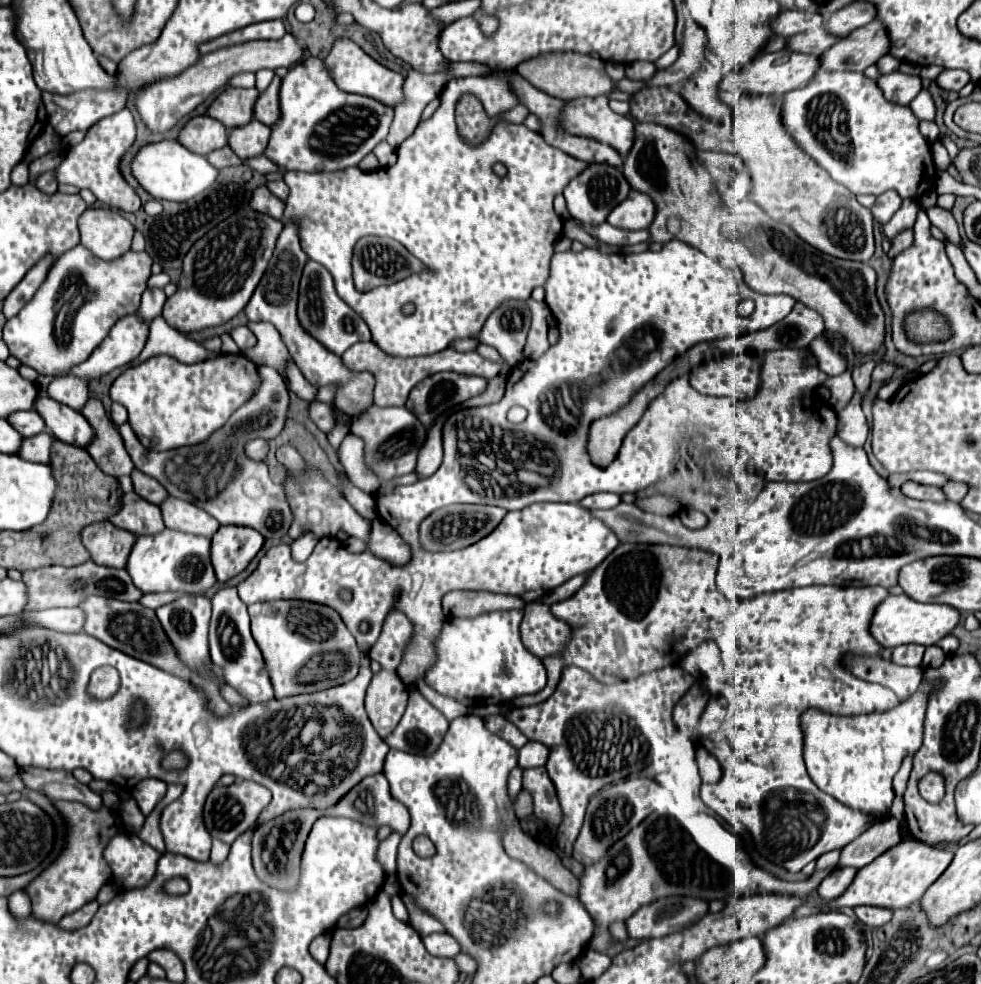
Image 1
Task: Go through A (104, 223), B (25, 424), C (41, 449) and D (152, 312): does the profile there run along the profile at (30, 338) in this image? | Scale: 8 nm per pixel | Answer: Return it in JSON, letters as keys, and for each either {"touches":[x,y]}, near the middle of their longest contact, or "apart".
{"A":{"touches":[97,257]},"B":"apart","C":"apart","D":{"touches":[140,300]}}

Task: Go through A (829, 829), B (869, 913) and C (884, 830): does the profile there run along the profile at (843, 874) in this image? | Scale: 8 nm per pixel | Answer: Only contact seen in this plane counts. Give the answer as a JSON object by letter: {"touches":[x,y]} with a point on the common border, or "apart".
{"A":"apart","B":"apart","C":{"touches":[848,866]}}

